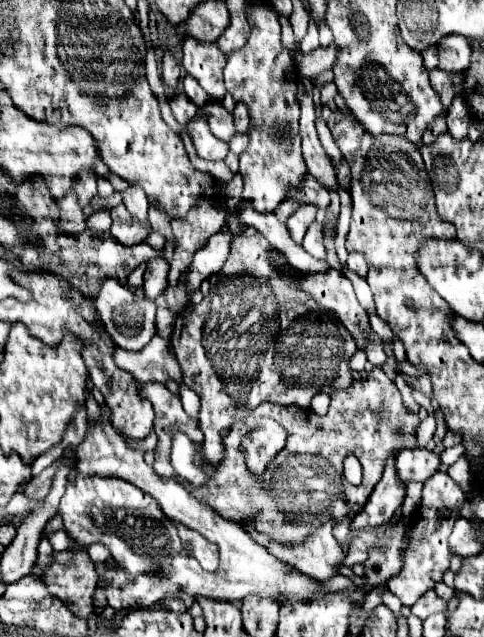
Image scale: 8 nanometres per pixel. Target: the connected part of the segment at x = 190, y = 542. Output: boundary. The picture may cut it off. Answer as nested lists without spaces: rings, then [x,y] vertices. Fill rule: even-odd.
[[[181,528],[181,540],[183,540],[183,550],[191,552],[191,556],[209,572],[217,570],[219,564],[219,552],[217,546],[213,542],[209,542],[205,536],[189,530],[189,528]]]

